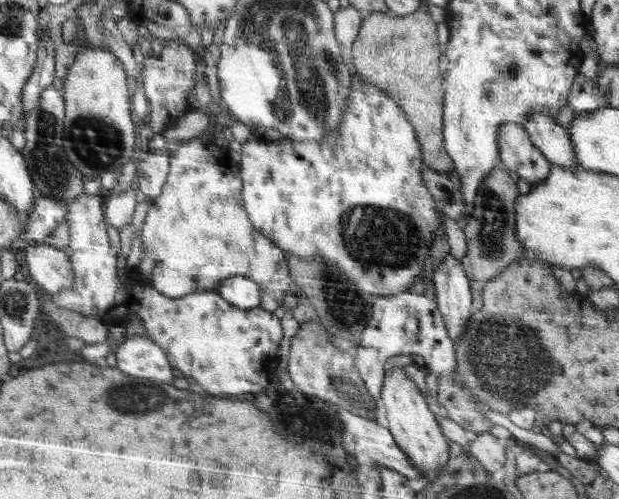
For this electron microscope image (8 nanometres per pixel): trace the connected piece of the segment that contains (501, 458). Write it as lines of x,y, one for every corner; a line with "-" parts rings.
490,431
472,436
470,444
463,447
488,473
503,467
506,461
506,448

